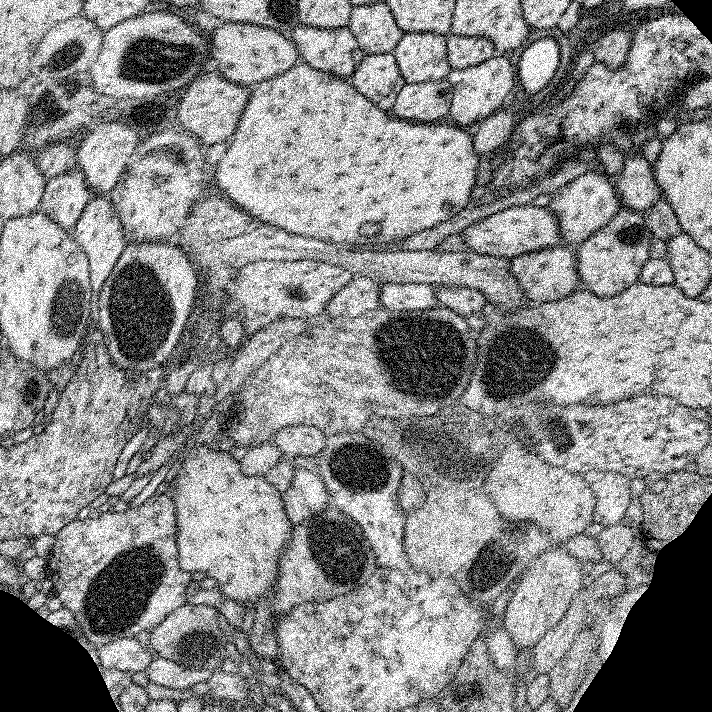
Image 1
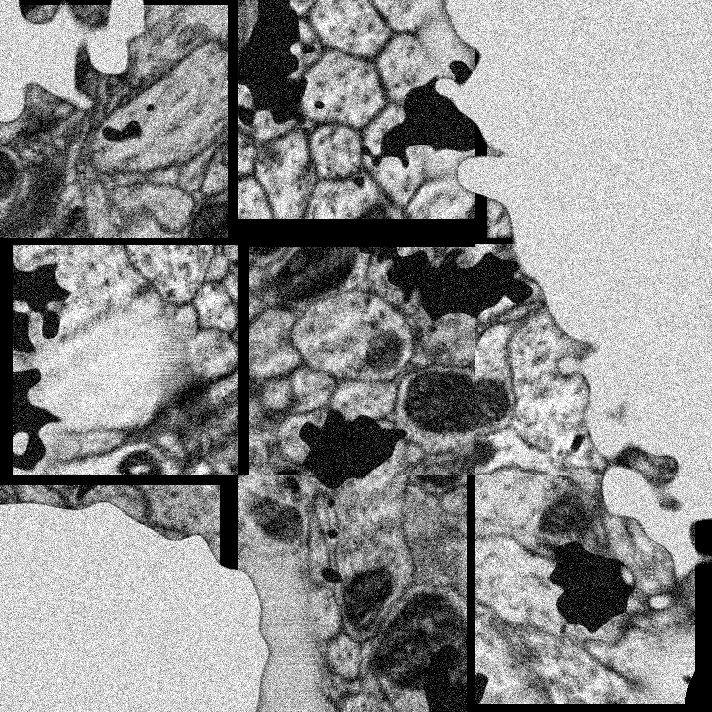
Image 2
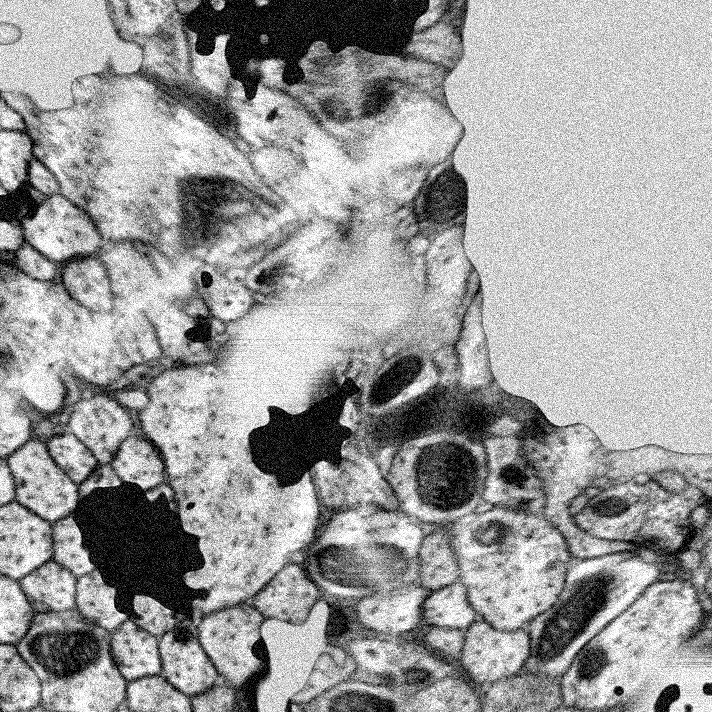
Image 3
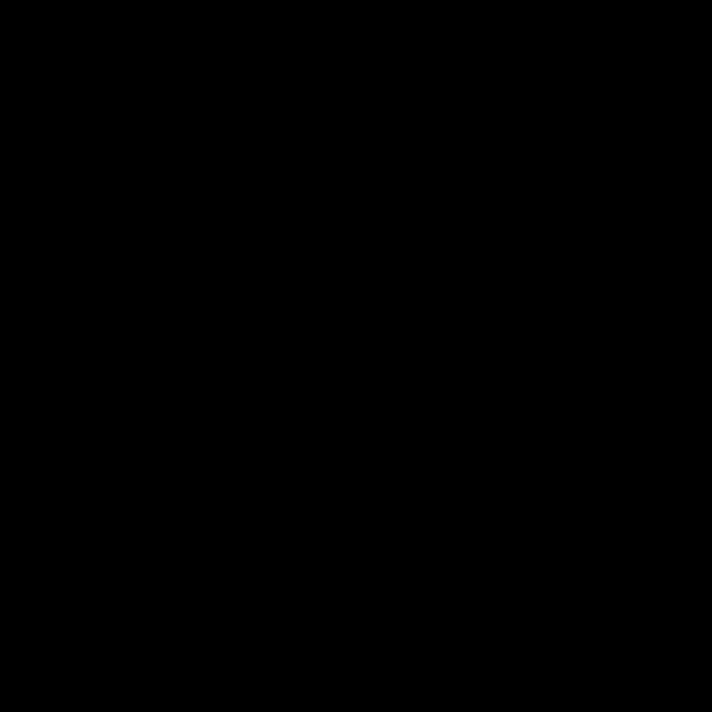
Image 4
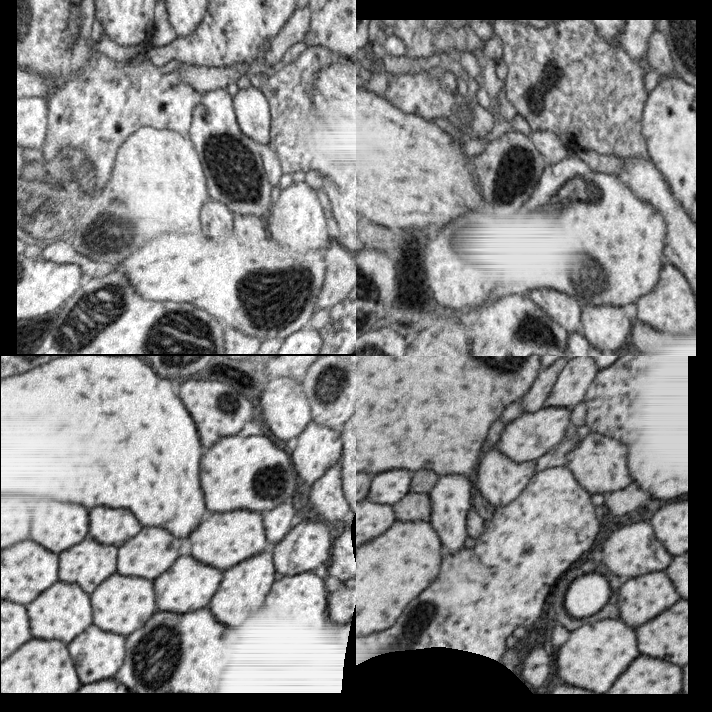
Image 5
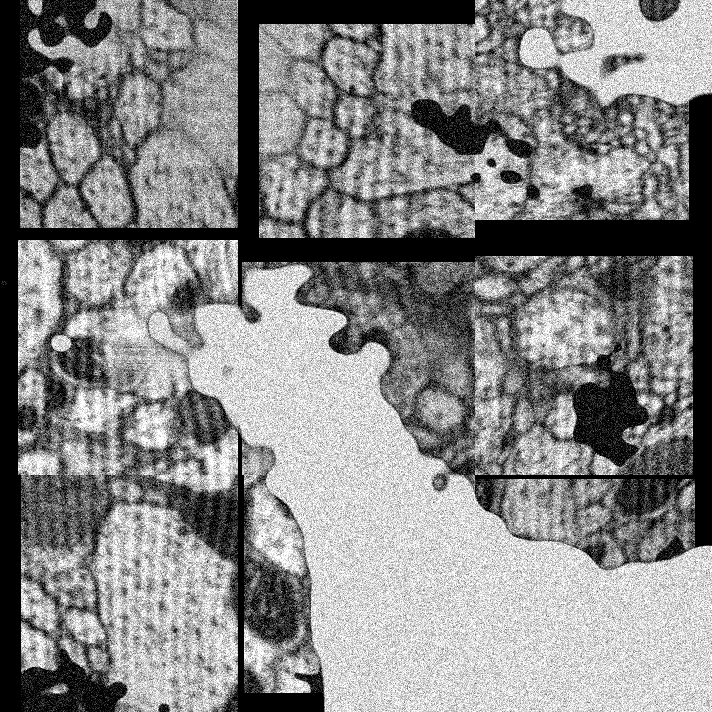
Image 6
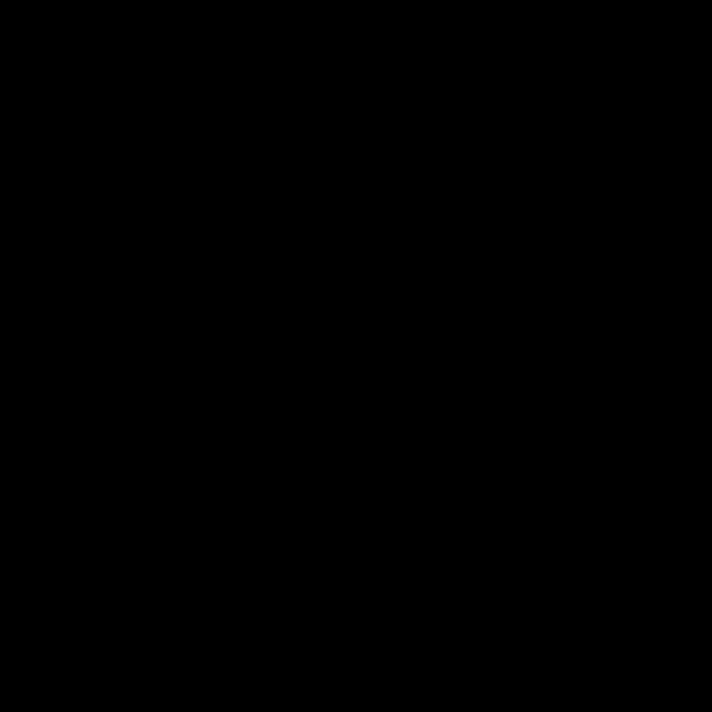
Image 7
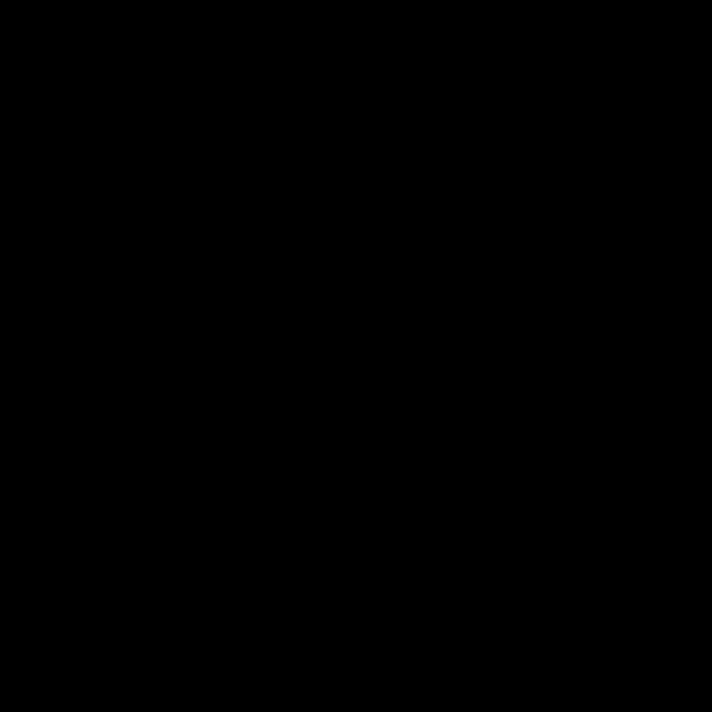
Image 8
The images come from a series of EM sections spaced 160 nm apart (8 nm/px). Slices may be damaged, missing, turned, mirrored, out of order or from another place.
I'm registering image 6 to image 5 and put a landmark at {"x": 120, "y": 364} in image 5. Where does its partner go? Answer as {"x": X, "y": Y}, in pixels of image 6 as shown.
{"x": 56, "y": 300}

